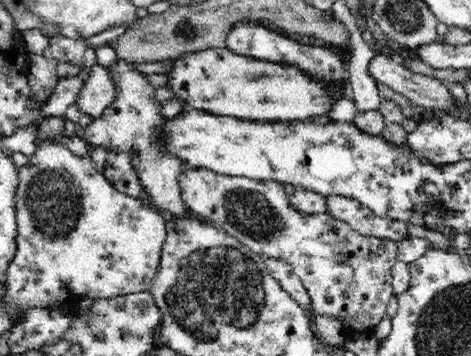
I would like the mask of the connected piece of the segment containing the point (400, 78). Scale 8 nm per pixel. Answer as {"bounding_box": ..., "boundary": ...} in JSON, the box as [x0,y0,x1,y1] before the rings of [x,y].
{"bounding_box":[367,54,449,109],"boundary":[[[385,54],[371,55],[367,59],[367,72],[375,83],[385,83],[417,105],[443,109],[449,99],[449,87],[443,82],[412,73]]]}

